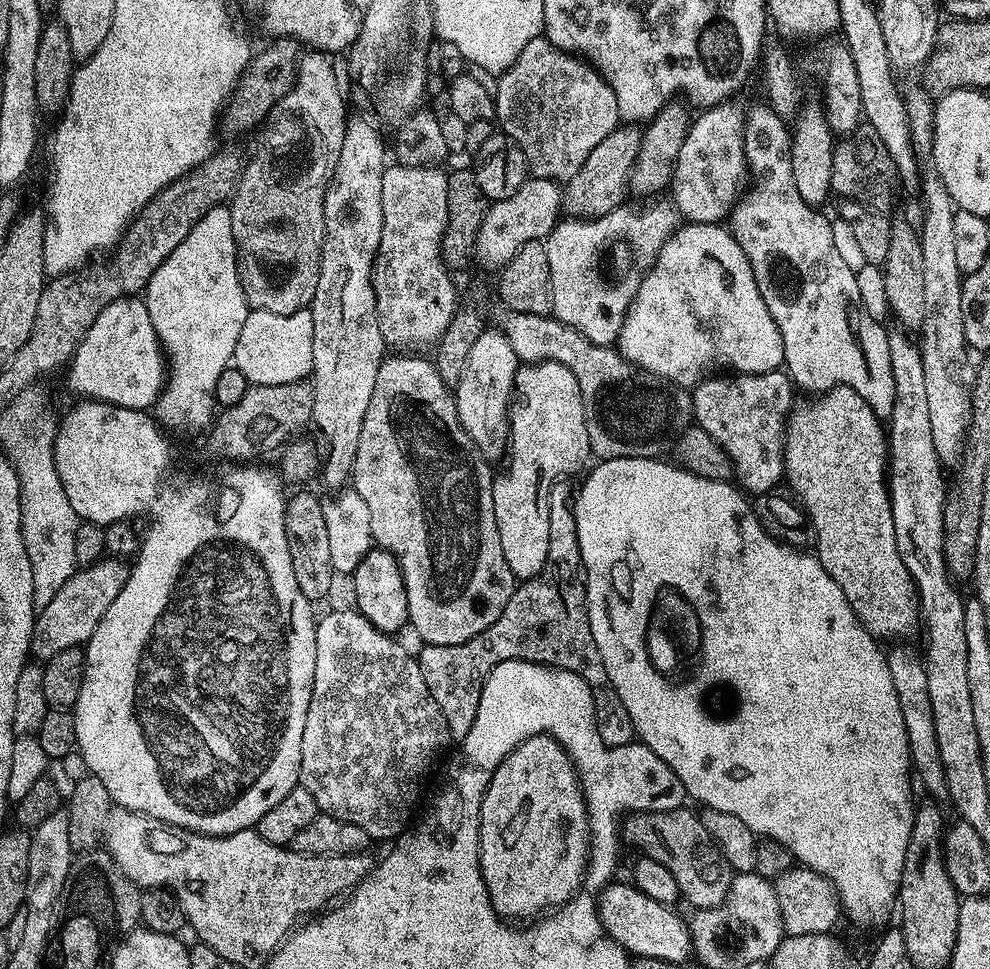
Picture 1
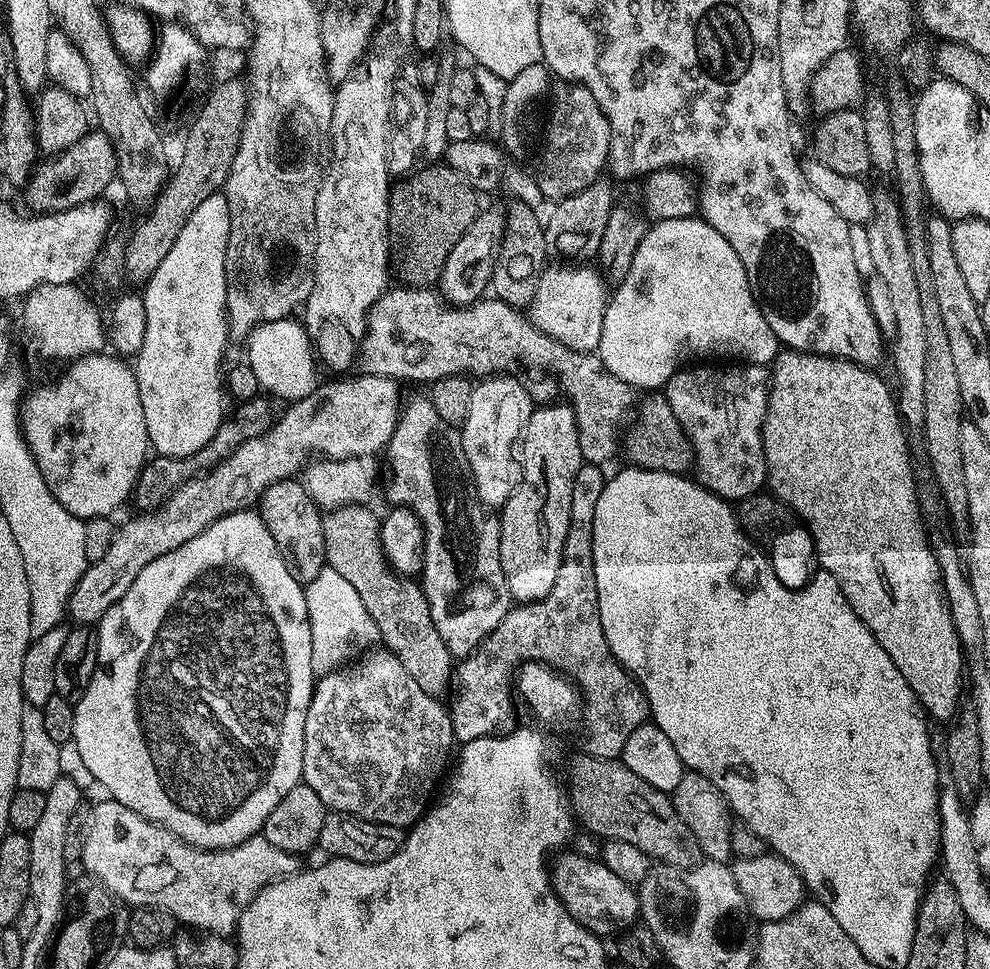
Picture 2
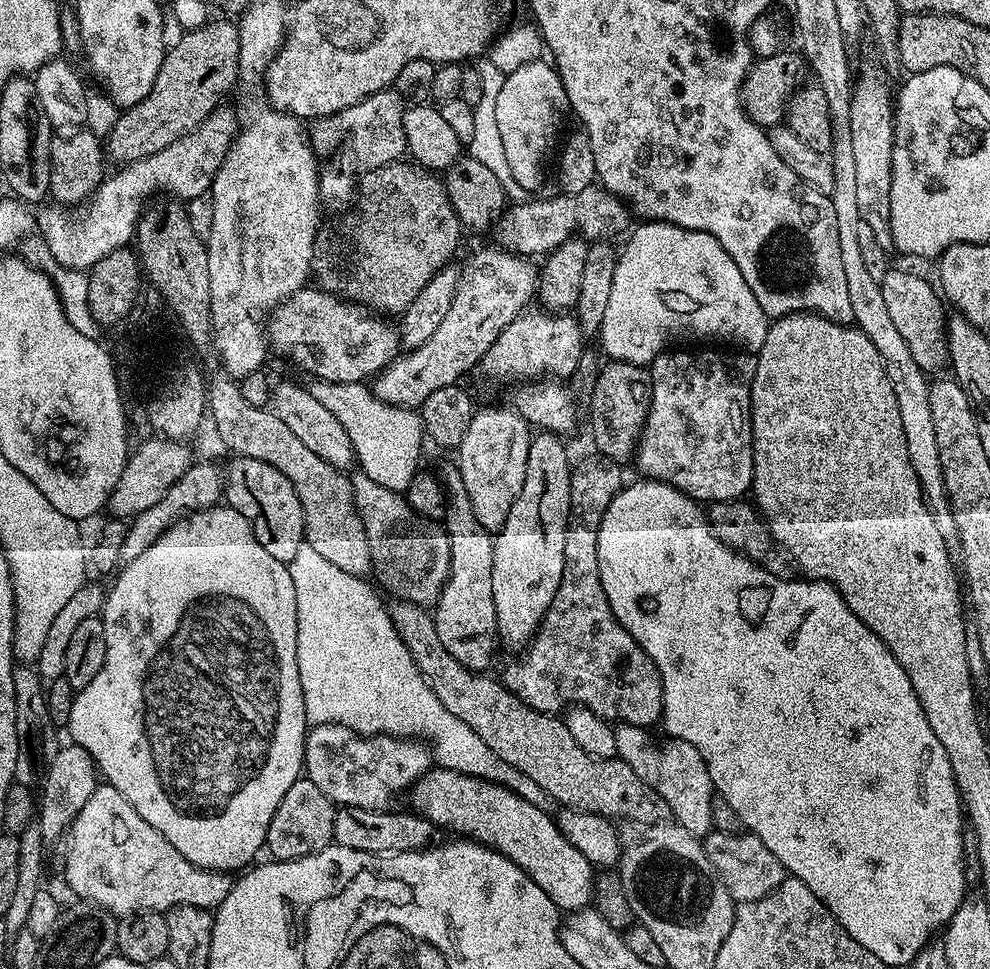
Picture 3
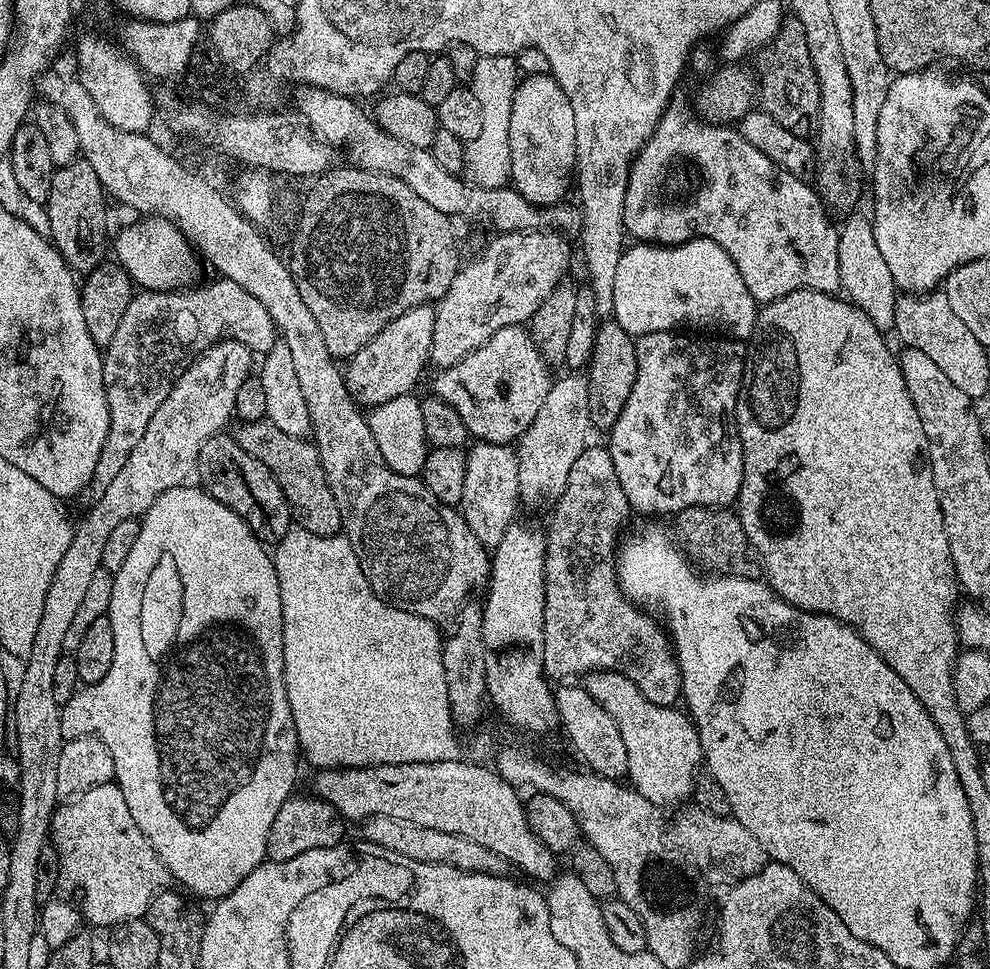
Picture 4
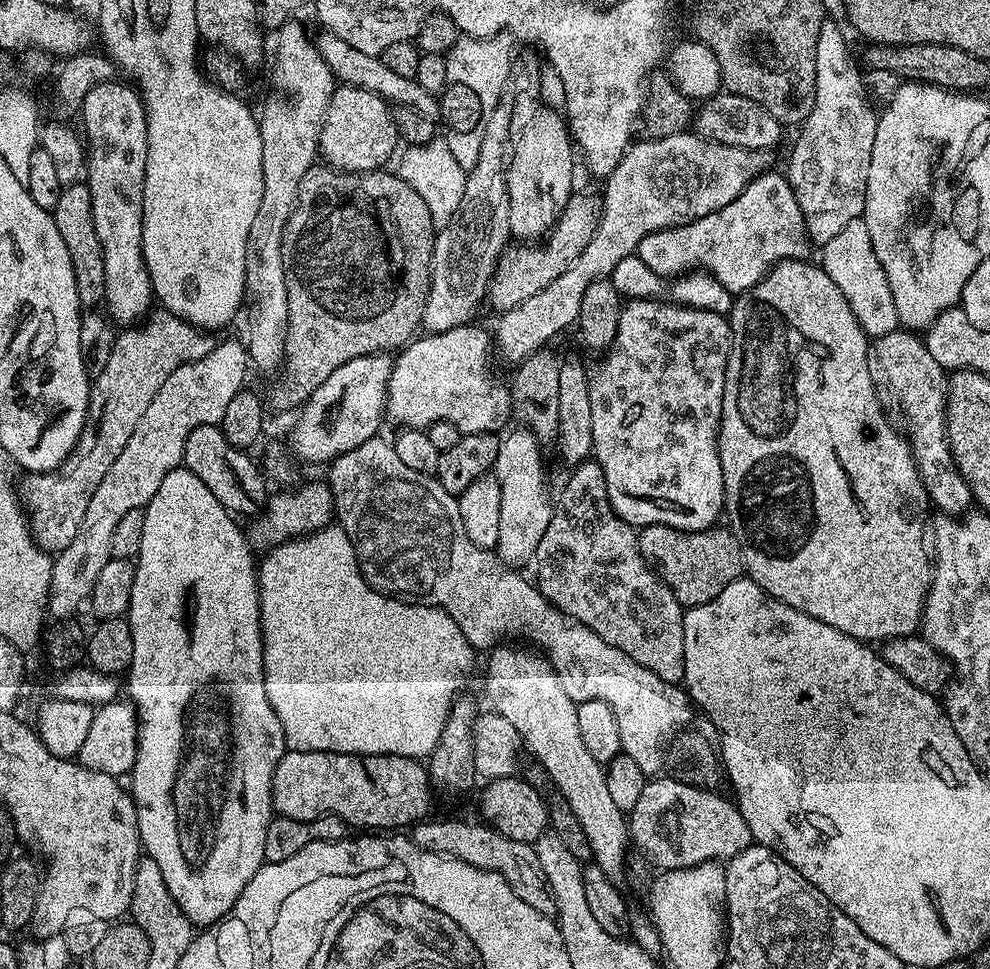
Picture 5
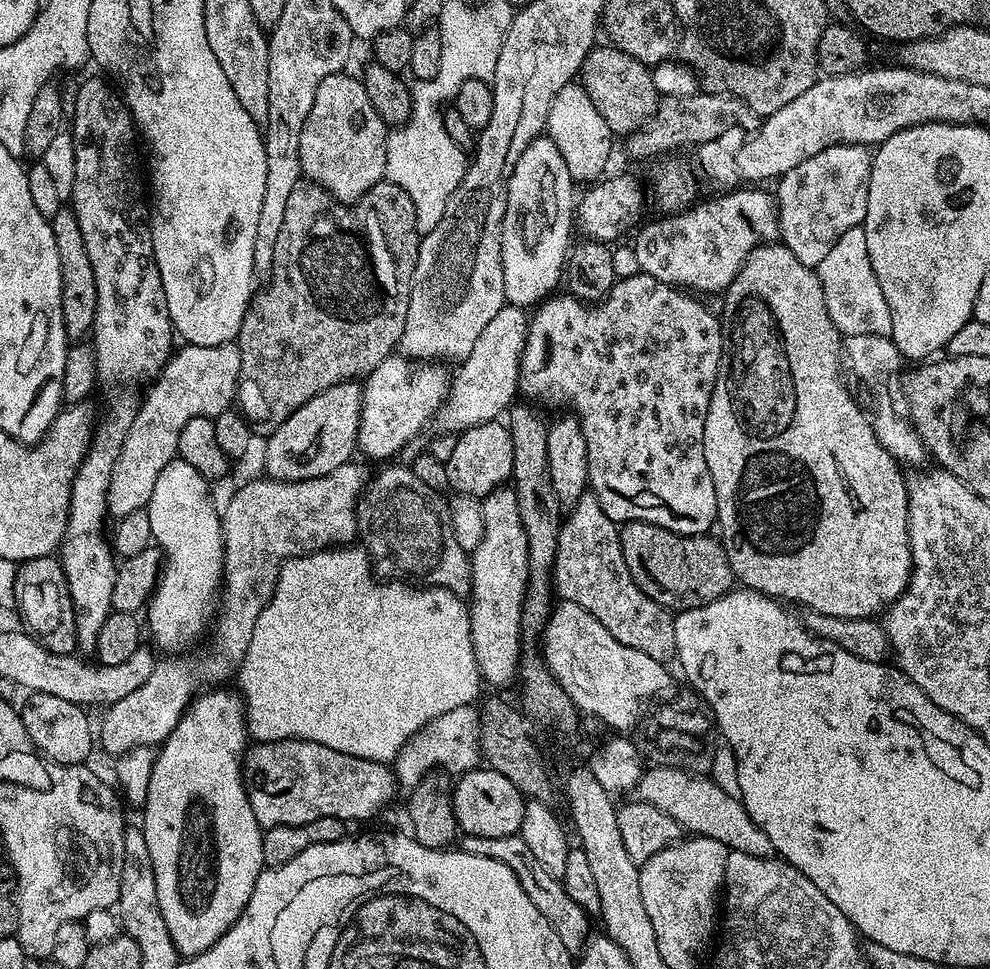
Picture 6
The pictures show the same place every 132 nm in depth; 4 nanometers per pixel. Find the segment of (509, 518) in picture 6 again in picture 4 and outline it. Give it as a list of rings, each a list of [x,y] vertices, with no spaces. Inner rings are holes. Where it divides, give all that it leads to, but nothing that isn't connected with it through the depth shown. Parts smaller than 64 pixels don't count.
[[[584,374],[568,375],[572,376],[553,379],[550,394],[546,394],[534,422],[530,422],[515,445],[518,490],[525,505],[536,504],[539,500],[559,500],[562,490],[566,490],[566,478],[570,478],[574,461],[589,443],[588,378]]]

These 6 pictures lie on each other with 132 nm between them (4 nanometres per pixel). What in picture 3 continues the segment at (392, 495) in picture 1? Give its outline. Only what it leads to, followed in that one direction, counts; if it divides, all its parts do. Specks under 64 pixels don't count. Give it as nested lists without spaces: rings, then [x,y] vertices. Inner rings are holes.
[[[455,463],[445,466],[444,476],[442,475],[442,483],[446,497],[446,503],[442,509],[442,527],[450,538],[450,570],[448,571],[448,580],[444,584],[444,589],[440,595],[440,601],[434,605],[434,619],[436,621],[436,629],[438,630],[438,639],[442,641],[442,646],[446,646],[446,650],[450,654],[454,654],[454,658],[460,662],[462,666],[468,668],[471,672],[480,674],[487,669],[484,667],[492,660],[492,647],[497,647],[498,644],[496,615],[494,614],[494,536],[493,533],[484,530],[482,522],[478,522],[478,518],[474,518],[474,508],[470,506],[470,496],[466,494],[466,482],[462,482],[462,474]]]

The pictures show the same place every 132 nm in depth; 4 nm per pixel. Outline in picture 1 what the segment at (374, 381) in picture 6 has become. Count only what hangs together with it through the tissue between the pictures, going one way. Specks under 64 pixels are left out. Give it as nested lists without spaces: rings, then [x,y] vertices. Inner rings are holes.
[[[656,198],[641,204],[640,212],[621,206],[593,220],[561,219],[543,241],[549,259],[551,311],[595,344],[612,346],[619,341],[638,286],[682,220],[671,199]]]

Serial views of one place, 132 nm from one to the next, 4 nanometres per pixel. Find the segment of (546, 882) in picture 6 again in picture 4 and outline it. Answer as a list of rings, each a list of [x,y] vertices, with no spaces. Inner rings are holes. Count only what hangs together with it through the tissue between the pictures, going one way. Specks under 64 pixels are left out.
[[[386,814],[372,816],[363,821],[363,839],[374,846],[382,846],[382,850],[394,850],[394,854],[402,854],[402,858],[414,858],[414,862],[427,864],[445,864],[463,872],[489,872],[491,876],[502,876],[509,871],[510,865],[494,850],[486,850],[486,846],[474,842],[474,838],[462,838],[462,834],[446,834],[446,830],[430,830],[430,826],[418,826],[414,822],[402,822],[402,818],[390,818]]]

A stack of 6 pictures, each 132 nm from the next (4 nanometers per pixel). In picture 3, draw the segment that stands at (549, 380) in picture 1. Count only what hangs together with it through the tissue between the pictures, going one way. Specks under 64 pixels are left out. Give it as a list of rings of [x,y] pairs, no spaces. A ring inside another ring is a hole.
[[[537,431],[530,442],[528,465],[526,466],[526,482],[522,482],[522,490],[510,506],[510,514],[500,532],[494,536],[494,614],[496,615],[496,634],[501,645],[508,648],[520,648],[532,643],[532,637],[540,628],[546,610],[550,610],[550,602],[554,602],[554,594],[558,594],[558,586],[562,582],[564,569],[564,551],[566,550],[566,534],[570,527],[568,512],[573,511],[570,494],[570,478],[573,465],[568,464],[568,452],[559,435]]]

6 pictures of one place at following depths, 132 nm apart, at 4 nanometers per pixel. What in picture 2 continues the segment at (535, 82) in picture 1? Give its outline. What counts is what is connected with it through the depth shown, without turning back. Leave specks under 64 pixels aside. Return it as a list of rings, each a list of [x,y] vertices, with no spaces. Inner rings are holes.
[[[560,82],[551,89],[551,96],[552,109],[549,110],[548,121],[544,124],[544,149],[540,152],[540,165],[534,169],[534,177],[541,187],[545,201],[555,202],[570,194],[578,194],[578,190],[584,190],[590,182],[601,177],[608,163],[610,124],[606,122],[606,114],[602,114],[598,102],[594,102],[594,94],[590,94],[586,86]]]

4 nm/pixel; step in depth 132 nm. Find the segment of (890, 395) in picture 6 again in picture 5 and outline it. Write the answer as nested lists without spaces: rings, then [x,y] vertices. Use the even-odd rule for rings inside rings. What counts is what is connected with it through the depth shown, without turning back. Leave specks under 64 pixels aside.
[[[897,330],[875,337],[870,348],[875,367],[892,387],[900,408],[904,411],[906,439],[912,448],[912,457],[924,483],[929,501],[940,507],[946,516],[959,517],[973,507],[974,501],[968,480],[958,470],[948,444],[948,376],[946,370],[930,354],[923,339],[915,331]]]

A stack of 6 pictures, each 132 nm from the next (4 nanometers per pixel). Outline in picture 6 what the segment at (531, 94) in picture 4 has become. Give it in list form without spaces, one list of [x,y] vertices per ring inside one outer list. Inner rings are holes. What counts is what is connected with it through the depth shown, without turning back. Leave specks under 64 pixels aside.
[[[547,135],[537,136],[526,150],[522,150],[522,158],[518,158],[508,179],[508,197],[500,231],[502,286],[509,305],[528,310],[557,291],[556,283],[559,280],[561,283],[566,272],[570,251],[568,239],[572,232],[574,236],[572,187],[572,175]]]

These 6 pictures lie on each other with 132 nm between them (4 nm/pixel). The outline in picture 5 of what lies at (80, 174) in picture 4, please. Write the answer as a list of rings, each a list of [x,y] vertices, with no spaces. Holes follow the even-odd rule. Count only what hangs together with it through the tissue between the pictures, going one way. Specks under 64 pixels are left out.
[[[77,182],[61,187],[58,206],[53,209],[52,217],[58,234],[66,243],[66,250],[71,256],[74,266],[75,286],[81,307],[94,308],[103,303],[105,294],[105,259],[102,258],[102,246],[98,240],[97,230],[94,228],[90,190],[87,183]]]

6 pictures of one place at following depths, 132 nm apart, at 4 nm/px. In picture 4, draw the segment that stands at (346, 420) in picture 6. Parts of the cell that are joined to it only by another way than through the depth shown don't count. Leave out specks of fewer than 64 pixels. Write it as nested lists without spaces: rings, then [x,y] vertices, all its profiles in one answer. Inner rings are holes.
[[[431,303],[414,306],[414,310],[406,310],[390,326],[386,326],[362,350],[358,350],[347,361],[344,382],[348,392],[357,405],[375,406],[382,402],[390,402],[390,398],[409,395],[412,387],[420,380],[424,372],[424,363],[429,363],[434,338],[435,307]]]

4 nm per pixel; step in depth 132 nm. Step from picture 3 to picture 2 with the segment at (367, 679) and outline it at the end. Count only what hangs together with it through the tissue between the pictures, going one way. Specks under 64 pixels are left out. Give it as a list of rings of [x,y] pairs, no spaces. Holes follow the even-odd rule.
[[[324,567],[318,578],[306,585],[304,597],[310,622],[313,673],[323,674],[341,667],[351,657],[348,655],[352,644],[368,644],[377,639],[376,627],[370,614],[366,614],[366,606],[362,606],[362,598],[358,598],[358,590],[354,590],[338,570]]]

